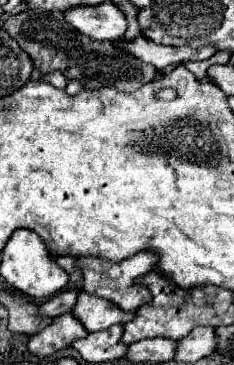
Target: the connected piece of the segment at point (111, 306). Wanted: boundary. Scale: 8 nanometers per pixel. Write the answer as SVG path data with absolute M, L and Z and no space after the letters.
M81 291L79 299L77 299L77 305L73 309L73 315L79 317L79 321L85 325L85 329L89 333L93 333L93 331L109 329L115 323L131 321L135 317L135 311L125 313L115 303Z

